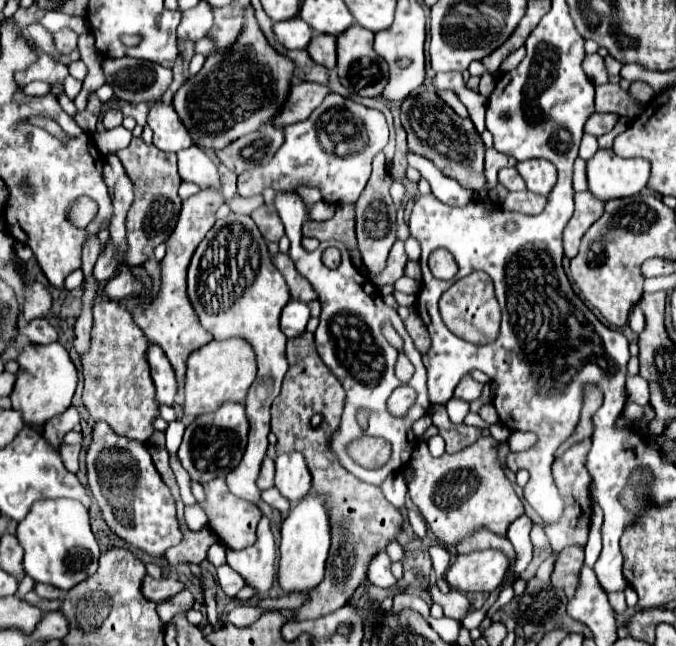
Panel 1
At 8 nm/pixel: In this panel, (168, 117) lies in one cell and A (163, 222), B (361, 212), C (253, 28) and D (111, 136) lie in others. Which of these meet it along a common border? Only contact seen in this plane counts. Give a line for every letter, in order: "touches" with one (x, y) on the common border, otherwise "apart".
A: touches (162, 150)
B: apart
C: touches (183, 123)
D: apart

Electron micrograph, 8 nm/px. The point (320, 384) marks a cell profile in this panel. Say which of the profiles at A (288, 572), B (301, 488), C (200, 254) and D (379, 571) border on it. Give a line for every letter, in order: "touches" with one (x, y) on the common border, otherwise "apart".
A: touches (330, 536)
B: touches (304, 461)
C: touches (281, 384)
D: touches (370, 562)

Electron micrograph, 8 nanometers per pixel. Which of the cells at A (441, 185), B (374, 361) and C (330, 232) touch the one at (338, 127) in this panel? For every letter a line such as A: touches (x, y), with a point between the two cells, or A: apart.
A: apart
B: touches (328, 202)
C: touches (345, 204)

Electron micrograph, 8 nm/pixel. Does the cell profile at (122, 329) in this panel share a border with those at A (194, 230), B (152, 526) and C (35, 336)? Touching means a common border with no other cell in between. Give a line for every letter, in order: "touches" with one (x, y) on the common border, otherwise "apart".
A: touches (136, 323)
B: touches (119, 433)
C: apart

